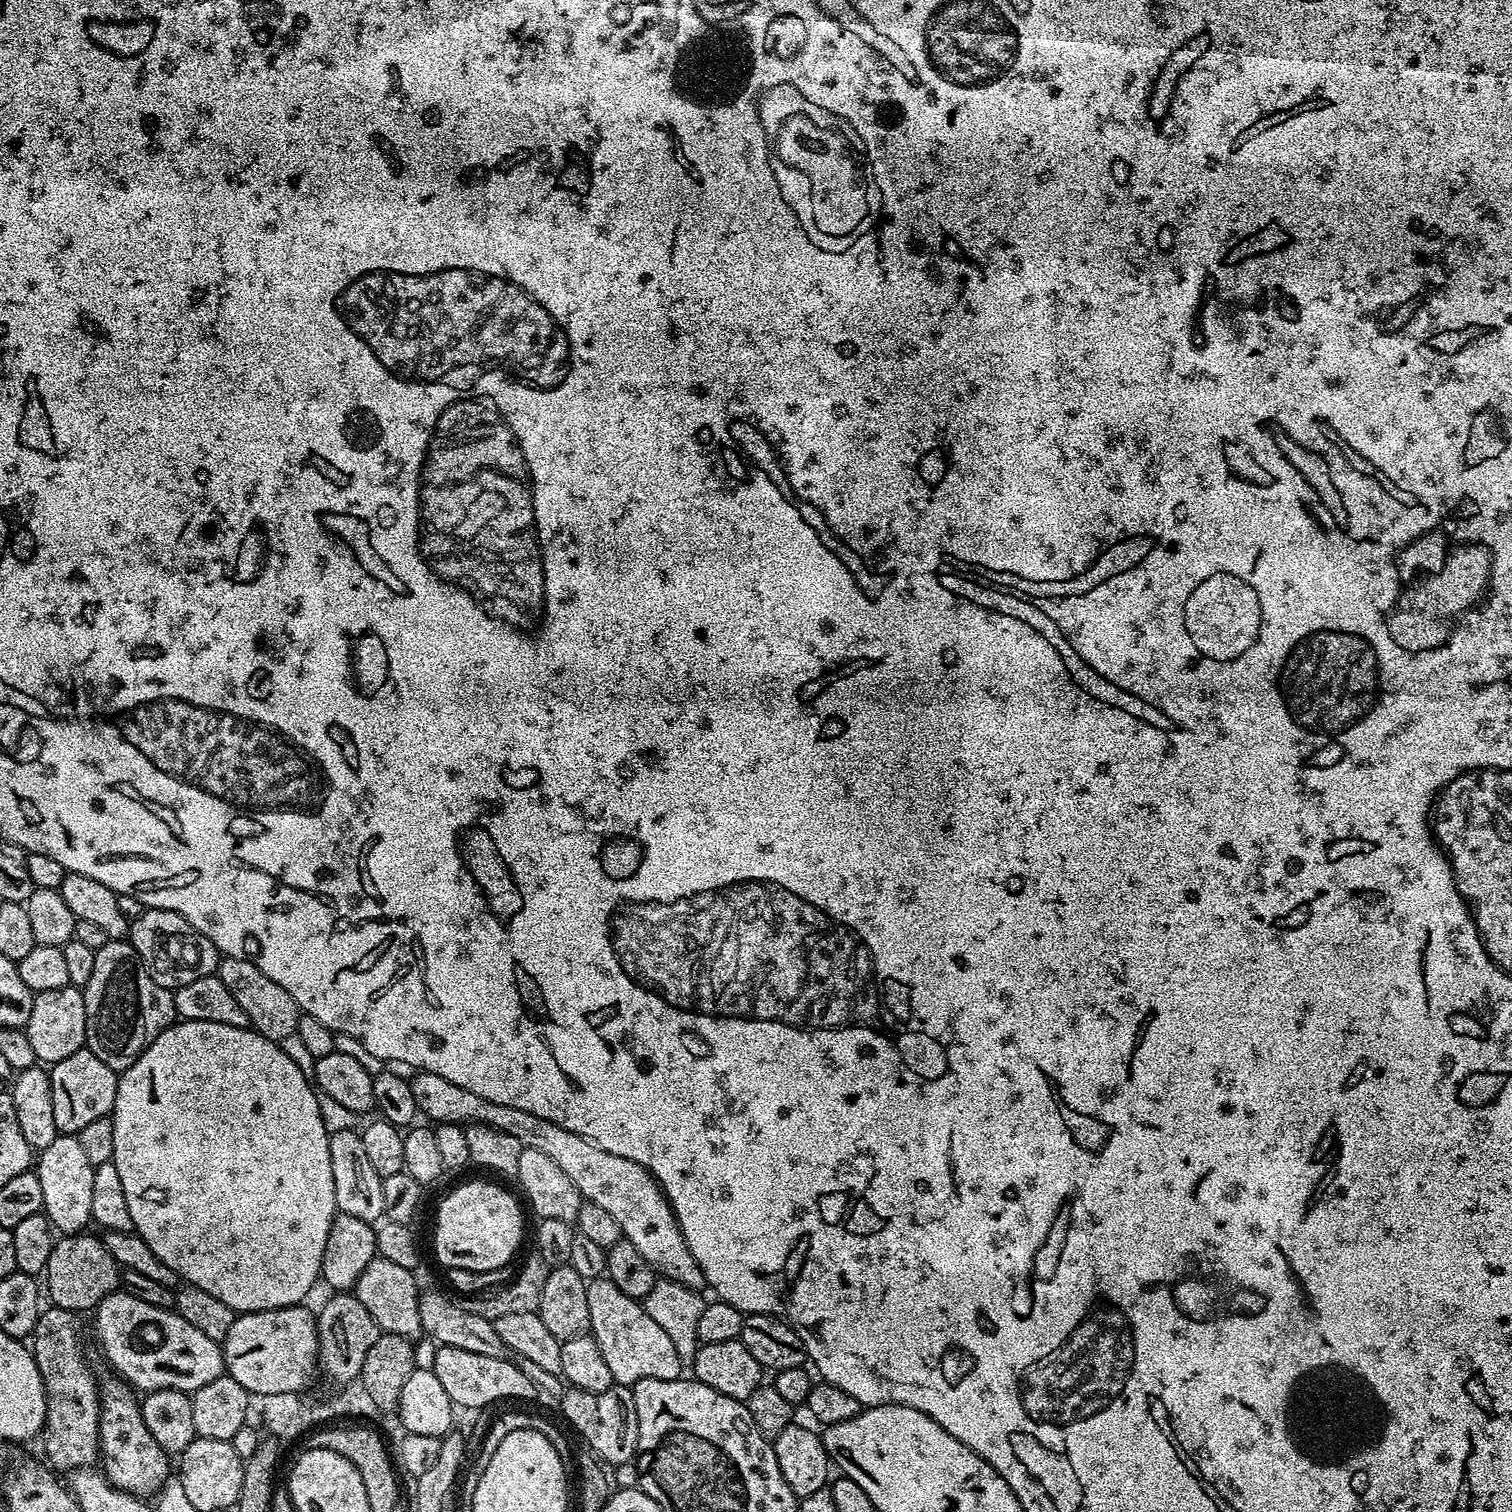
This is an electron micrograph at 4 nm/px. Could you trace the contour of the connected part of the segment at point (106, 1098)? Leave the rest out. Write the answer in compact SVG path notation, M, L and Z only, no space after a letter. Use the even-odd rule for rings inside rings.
M87 1046L70 1054L70 1058L62 1058L62 1062L51 1065L50 1075L57 1133L78 1133L82 1126L111 1113L118 1090L118 1073L106 1066L106 1062L102 1062L102 1058L98 1058L98 1054L94 1054Z

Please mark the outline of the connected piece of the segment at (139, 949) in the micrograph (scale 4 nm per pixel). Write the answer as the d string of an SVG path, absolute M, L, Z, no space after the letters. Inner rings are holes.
M145 908L138 919L131 921L126 939L146 966L150 978L169 990L187 986L194 978L213 975L222 959L222 953L206 934L194 930L186 918L165 908Z

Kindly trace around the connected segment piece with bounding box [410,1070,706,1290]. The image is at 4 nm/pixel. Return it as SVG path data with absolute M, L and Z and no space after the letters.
M420 1070L411 1077L410 1083L417 1109L423 1115L425 1112L432 1122L461 1126L485 1124L494 1130L519 1136L527 1147L542 1150L546 1158L554 1158L554 1162L562 1166L562 1174L566 1174L566 1178L574 1182L581 1197L587 1203L597 1204L602 1206L602 1210L608 1211L618 1221L623 1239L634 1242L634 1246L638 1246L638 1254L642 1254L642 1258L646 1258L646 1262L650 1262L650 1266L661 1277L684 1284L688 1288L700 1290L705 1287L704 1272L698 1266L694 1254L690 1254L690 1246L686 1246L686 1238L667 1196L660 1188L660 1181L655 1180L651 1172L647 1172L638 1162L630 1162L630 1158L610 1154L586 1138L568 1132L526 1110L478 1098L478 1094L462 1090L462 1086L454 1086L454 1082L438 1074Z

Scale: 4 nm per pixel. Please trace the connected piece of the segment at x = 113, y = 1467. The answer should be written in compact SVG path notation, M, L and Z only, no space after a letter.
M111 1378L99 1385L100 1389L100 1455L99 1463L108 1481L123 1492L141 1498L157 1495L167 1482L169 1457L153 1438L140 1413L140 1405L133 1389L119 1378Z

